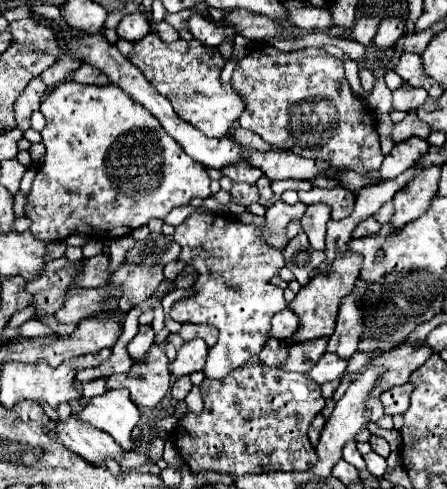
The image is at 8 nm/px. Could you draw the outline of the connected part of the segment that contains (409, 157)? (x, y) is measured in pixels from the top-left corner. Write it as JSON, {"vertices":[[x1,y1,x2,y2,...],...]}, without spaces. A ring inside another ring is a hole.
{"vertices":[[408,138,398,142,392,152,384,158,382,166,380,166,380,176,384,180,392,180,396,176,400,176,404,170,412,168,414,162,428,152,428,142,424,138]]}

